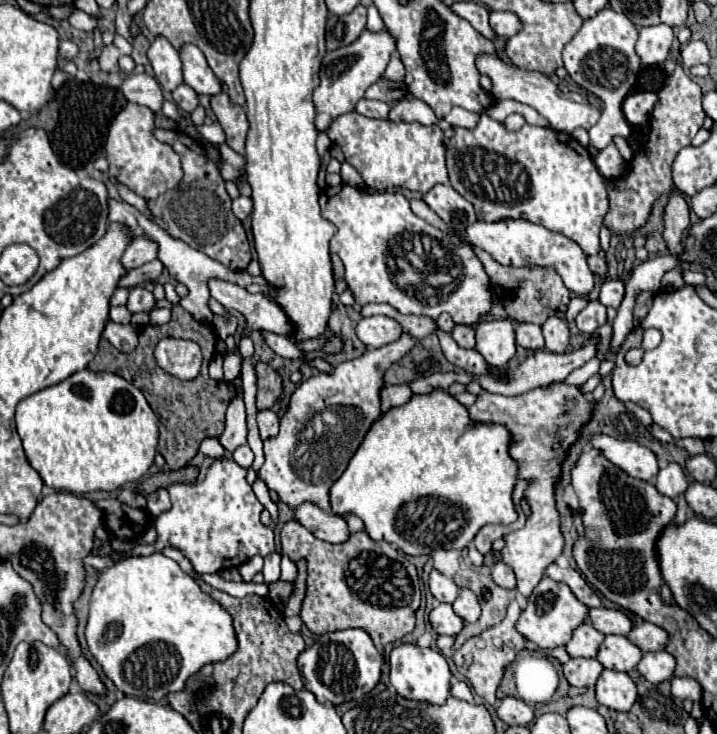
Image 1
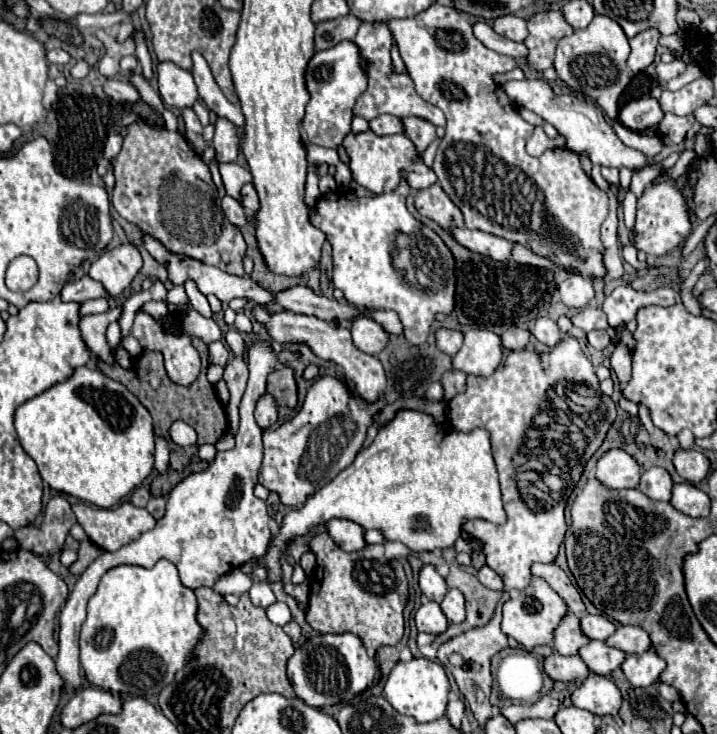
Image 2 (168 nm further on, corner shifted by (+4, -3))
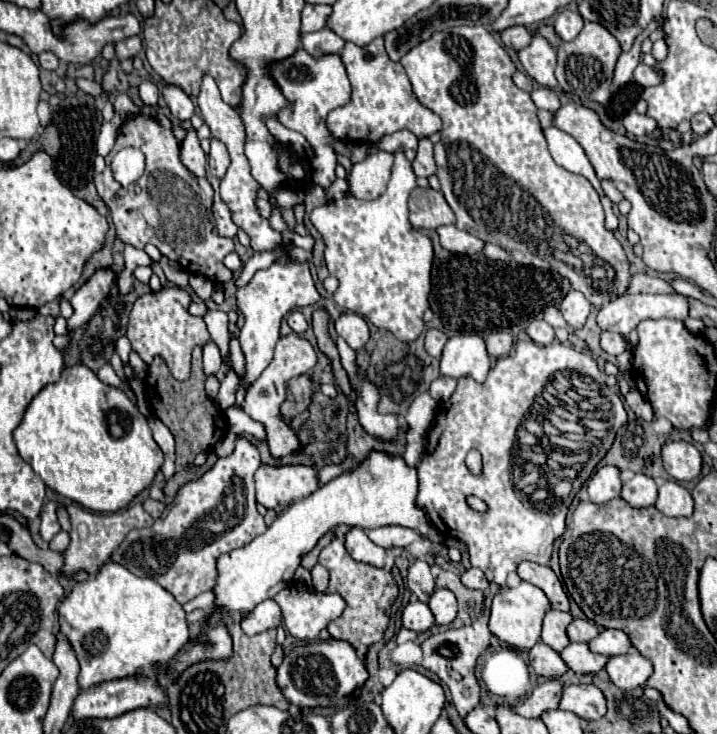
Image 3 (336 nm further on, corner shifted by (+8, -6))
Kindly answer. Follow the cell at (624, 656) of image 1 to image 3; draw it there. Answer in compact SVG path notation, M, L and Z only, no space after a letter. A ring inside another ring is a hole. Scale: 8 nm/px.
M572 642L568 648L564 648L560 656L576 674L596 674L608 662L608 656L594 654L588 648L588 644L580 644L580 642Z

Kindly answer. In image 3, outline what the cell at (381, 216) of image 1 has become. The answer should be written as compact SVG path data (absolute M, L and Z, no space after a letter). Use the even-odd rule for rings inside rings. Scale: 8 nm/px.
M402 152L394 154L392 176L388 182L386 192L376 200L328 200L324 206L314 208L310 214L310 222L322 234L326 242L326 266L332 276L338 278L340 286L334 292L334 300L340 308L352 310L354 314L364 316L376 328L384 328L392 332L400 342L414 342L424 330L424 312L430 308L428 298L432 290L432 242L420 230L414 232L412 224L408 222L408 194L416 186L416 176L412 172L410 160Z

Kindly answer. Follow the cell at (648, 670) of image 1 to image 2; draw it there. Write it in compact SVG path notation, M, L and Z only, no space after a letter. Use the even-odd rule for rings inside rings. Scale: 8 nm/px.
M648 649L644 653L626 655L620 669L624 671L626 679L636 687L648 687L658 681L658 675L664 671L666 661L660 659L654 649Z

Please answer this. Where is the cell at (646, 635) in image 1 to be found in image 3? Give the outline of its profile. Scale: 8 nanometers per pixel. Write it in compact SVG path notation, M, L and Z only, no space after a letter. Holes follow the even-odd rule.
M602 630L600 636L588 642L592 652L606 654L606 656L618 656L618 654L628 654L632 650L632 642L626 632L622 630Z

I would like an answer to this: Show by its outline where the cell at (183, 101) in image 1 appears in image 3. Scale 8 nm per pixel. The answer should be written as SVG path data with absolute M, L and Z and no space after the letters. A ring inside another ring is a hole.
M194 128L186 130L186 136L182 140L182 164L194 174L194 176L204 176L206 168L206 154L200 148L200 138Z

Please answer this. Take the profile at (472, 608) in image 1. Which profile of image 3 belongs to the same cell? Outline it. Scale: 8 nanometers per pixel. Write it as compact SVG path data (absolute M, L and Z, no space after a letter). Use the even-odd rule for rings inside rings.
M436 588L428 606L436 618L436 624L450 624L456 618L456 596L444 588Z

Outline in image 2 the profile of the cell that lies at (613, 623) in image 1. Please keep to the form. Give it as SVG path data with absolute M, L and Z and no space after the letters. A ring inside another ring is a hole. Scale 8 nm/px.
M584 615L580 619L580 627L588 639L600 639L600 641L606 641L616 631L616 625L604 615Z

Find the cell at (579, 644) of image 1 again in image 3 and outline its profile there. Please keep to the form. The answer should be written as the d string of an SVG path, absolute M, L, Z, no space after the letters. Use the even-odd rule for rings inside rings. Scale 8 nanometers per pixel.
M548 610L544 616L544 628L542 628L542 642L548 644L552 650L562 652L570 640L566 634L568 624L574 618L568 612L560 612L560 610Z

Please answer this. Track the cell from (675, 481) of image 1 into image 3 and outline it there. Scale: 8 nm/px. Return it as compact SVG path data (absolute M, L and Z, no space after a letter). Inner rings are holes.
M636 474L632 480L624 482L624 488L622 488L620 496L634 508L654 506L656 496L658 496L658 486L652 478L644 476L644 474Z

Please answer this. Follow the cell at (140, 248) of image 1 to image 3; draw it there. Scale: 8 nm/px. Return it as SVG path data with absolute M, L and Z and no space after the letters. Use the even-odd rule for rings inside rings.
M100 268L88 278L88 282L82 288L76 290L76 294L70 300L74 308L72 318L68 318L70 330L80 328L96 314L96 310L100 308L102 300L110 294L116 280L118 280L118 274L112 268Z

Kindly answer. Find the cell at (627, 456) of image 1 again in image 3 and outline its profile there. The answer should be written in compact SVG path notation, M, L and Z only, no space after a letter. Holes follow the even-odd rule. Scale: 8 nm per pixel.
M602 466L588 480L588 496L592 502L598 504L618 498L620 490L622 490L622 478L620 468L616 466Z

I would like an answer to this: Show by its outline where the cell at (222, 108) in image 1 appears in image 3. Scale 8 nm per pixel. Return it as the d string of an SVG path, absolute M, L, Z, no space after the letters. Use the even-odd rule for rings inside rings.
M210 138L210 144L212 144L210 154L208 154L210 172L212 172L214 176L222 178L222 176L226 174L228 166L230 166L230 156L228 156L228 150L226 150L226 146L224 146L220 140L216 140L216 138Z

